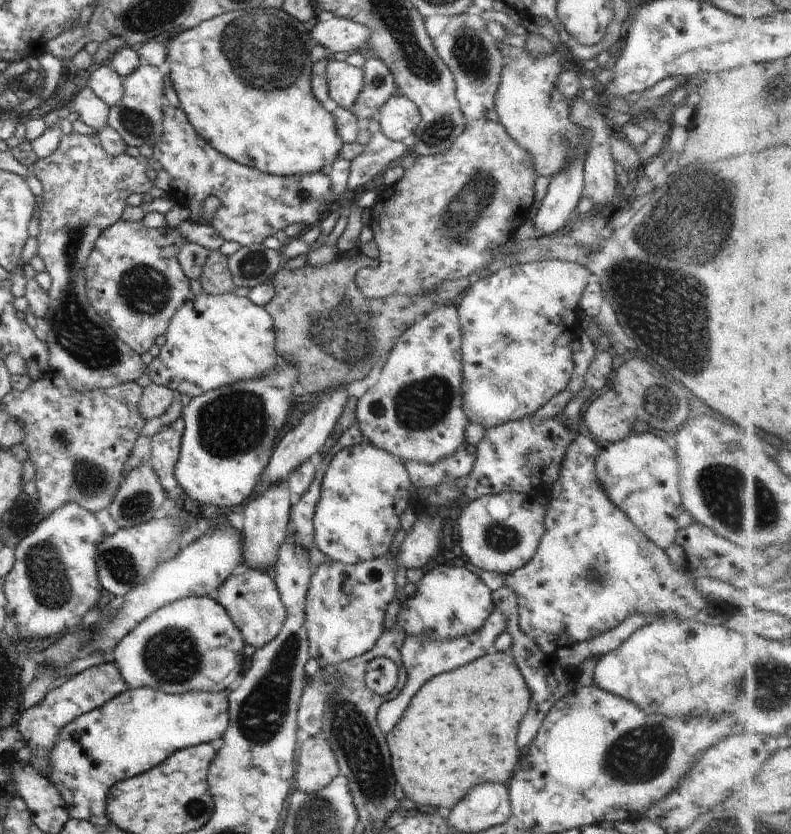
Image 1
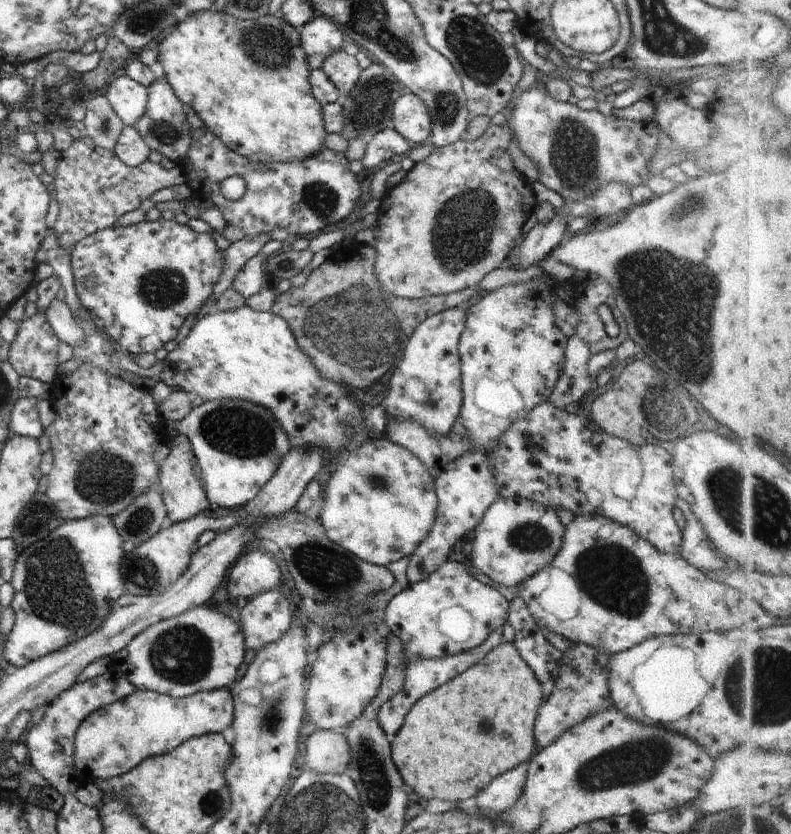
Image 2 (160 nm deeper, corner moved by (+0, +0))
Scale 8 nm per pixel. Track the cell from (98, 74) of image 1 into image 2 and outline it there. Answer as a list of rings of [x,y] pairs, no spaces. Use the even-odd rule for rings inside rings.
[[[126,74],[114,76],[103,93],[126,125],[134,125],[146,112],[148,89]]]

